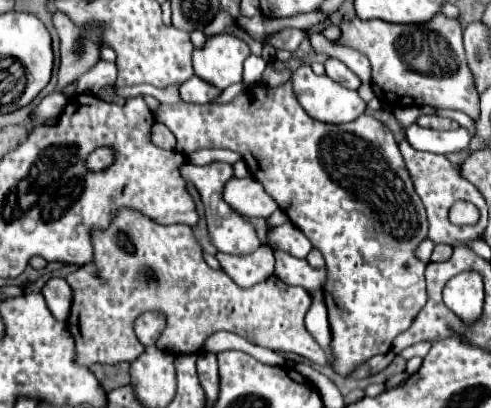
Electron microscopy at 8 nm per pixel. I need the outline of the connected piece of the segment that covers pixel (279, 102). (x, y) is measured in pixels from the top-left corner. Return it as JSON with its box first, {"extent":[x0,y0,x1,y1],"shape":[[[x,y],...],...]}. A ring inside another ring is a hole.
{"extent":[155,81,427,375],"shape":[[[291,81],[277,89],[265,85],[247,87],[227,105],[191,105],[183,101],[177,105],[159,105],[155,117],[177,137],[175,149],[183,155],[209,147],[237,151],[251,175],[261,181],[265,193],[277,201],[291,223],[323,253],[327,263],[325,303],[333,335],[331,347],[337,357],[333,369],[339,375],[347,375],[349,369],[373,355],[391,351],[393,339],[411,325],[427,301],[423,267],[413,257],[415,247],[427,237],[427,215],[391,131],[369,115],[341,125],[315,121],[297,103]]]}

